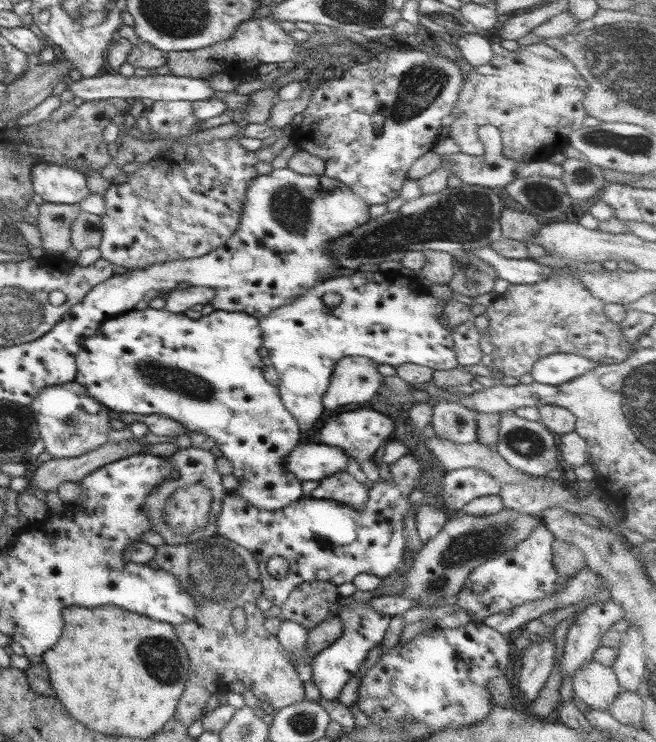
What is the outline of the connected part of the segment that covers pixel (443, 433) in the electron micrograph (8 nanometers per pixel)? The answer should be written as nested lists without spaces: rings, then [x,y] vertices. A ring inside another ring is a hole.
[[[439,400],[433,403],[430,424],[438,438],[467,444],[477,440],[476,416],[457,402]]]

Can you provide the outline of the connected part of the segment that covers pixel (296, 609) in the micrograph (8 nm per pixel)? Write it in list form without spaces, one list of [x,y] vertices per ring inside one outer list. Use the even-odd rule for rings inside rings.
[[[319,581],[295,586],[287,599],[278,606],[279,618],[300,624],[303,629],[313,628],[331,616],[329,608],[339,599],[337,587]]]

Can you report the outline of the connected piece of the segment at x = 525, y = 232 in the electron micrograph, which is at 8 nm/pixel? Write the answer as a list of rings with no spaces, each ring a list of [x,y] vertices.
[[[502,208],[498,221],[501,238],[519,242],[530,241],[529,238],[535,234],[535,230],[541,225],[533,218],[533,215],[525,211],[513,210],[513,208],[507,208],[507,210]]]

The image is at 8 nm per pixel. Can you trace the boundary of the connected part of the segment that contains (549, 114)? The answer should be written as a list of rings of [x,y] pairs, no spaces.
[[[491,42],[492,56],[484,66],[473,67],[463,78],[463,87],[455,100],[451,115],[457,117],[449,124],[447,136],[466,155],[478,157],[483,154],[483,145],[477,137],[477,128],[491,125],[500,132],[501,154],[517,162],[546,160],[554,152],[562,152],[568,146],[568,136],[582,127],[586,113],[582,101],[587,95],[587,84],[571,65],[571,62],[557,50],[546,44],[523,44],[515,52],[508,52],[500,44]]]

